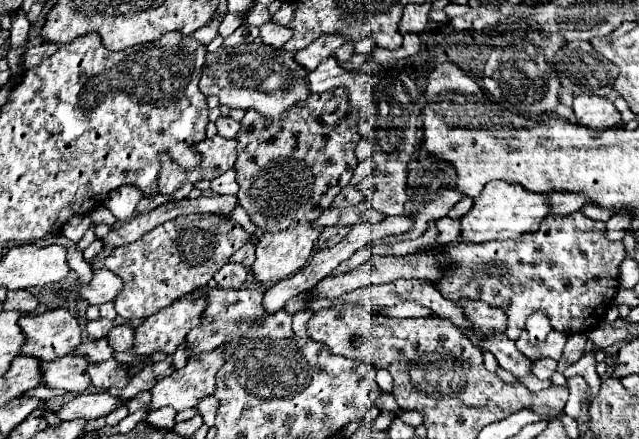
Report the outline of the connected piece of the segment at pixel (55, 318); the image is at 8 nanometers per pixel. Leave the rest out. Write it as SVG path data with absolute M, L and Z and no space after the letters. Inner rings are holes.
M47 309L43 315L21 315L19 327L25 335L21 355L53 361L69 355L81 343L81 327L67 309Z

